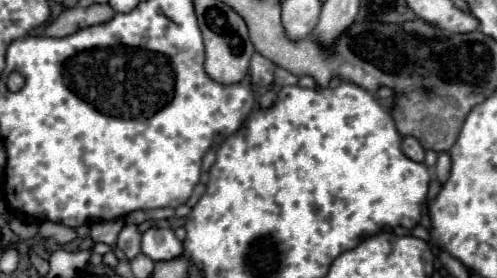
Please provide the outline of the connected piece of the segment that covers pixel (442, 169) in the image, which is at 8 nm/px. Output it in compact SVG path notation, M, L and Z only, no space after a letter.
M442 151L442 153L438 155L438 163L436 163L434 173L436 173L436 179L438 179L440 183L444 183L444 181L448 179L448 173L450 173L450 155L448 155L446 151Z

